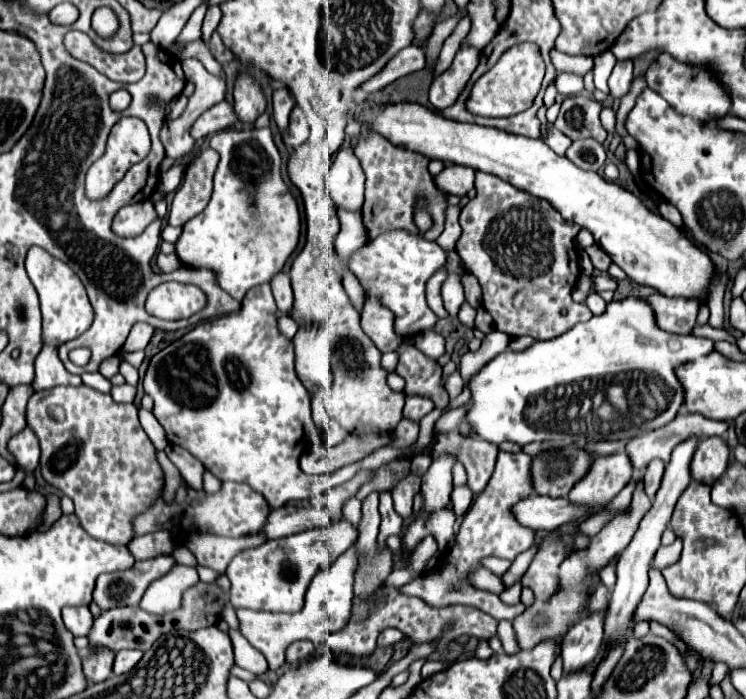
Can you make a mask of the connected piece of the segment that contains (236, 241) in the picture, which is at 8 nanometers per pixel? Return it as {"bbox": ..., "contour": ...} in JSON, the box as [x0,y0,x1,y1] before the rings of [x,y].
{"bbox":[174,128,300,302],"contour":[[[270,128],[224,130],[212,136],[210,146],[220,154],[212,198],[198,216],[184,224],[174,252],[184,266],[214,270],[220,288],[240,302],[250,288],[282,270],[298,244],[300,214],[280,176],[280,154]]]}

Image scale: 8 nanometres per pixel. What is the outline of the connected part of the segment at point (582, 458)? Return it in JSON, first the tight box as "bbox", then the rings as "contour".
{"bbox":[532,444,596,498],"contour":[[[578,444],[542,452],[532,460],[534,492],[550,498],[568,496],[572,486],[586,476],[592,460],[596,460],[596,454]]]}

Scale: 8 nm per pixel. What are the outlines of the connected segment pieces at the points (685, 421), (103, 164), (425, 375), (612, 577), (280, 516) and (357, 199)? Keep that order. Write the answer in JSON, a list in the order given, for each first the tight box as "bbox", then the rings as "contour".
[{"bbox":[626,412,728,472],"contour":[[[678,412],[672,422],[668,422],[664,428],[646,432],[642,436],[636,436],[628,440],[626,454],[632,462],[632,468],[642,472],[650,464],[650,460],[660,458],[662,462],[670,460],[670,452],[676,444],[690,436],[722,436],[728,430],[728,422],[718,422],[704,418],[700,414],[684,414]]]},{"bbox":[86,118,150,200],"contour":[[[120,118],[108,136],[108,146],[104,156],[100,156],[86,174],[86,196],[90,200],[104,198],[114,188],[114,184],[122,180],[126,170],[136,162],[144,160],[148,152],[150,152],[150,134],[146,124],[140,118]]]},{"bbox":[396,344,448,408],"contour":[[[400,344],[396,348],[398,368],[396,372],[406,380],[404,394],[406,396],[426,396],[434,400],[436,408],[444,408],[448,404],[448,392],[442,388],[442,366],[436,360],[424,356],[410,344]]]},{"bbox":[600,564,616,590],"contour":[[[614,564],[604,566],[602,572],[600,572],[600,578],[602,578],[602,584],[604,584],[608,590],[612,590],[614,584],[616,584],[616,566],[614,566]]]},{"bbox":[264,504,332,540],"contour":[[[286,504],[284,508],[276,508],[268,516],[268,524],[264,526],[264,534],[274,540],[290,534],[298,534],[302,530],[310,530],[316,526],[328,526],[332,524],[332,518],[328,516],[326,508],[322,506],[306,506],[296,508],[292,504]]]},{"bbox":[326,146,364,210],"contour":[[[352,146],[338,150],[326,178],[326,190],[338,208],[360,210],[364,202],[364,172]]]}]

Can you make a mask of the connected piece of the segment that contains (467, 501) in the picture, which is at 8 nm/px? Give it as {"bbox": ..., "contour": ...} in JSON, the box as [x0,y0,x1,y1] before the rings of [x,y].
{"bbox":[452,486,472,516],"contour":[[[456,486],[452,492],[452,510],[456,516],[464,516],[472,504],[472,490],[468,486]]]}

